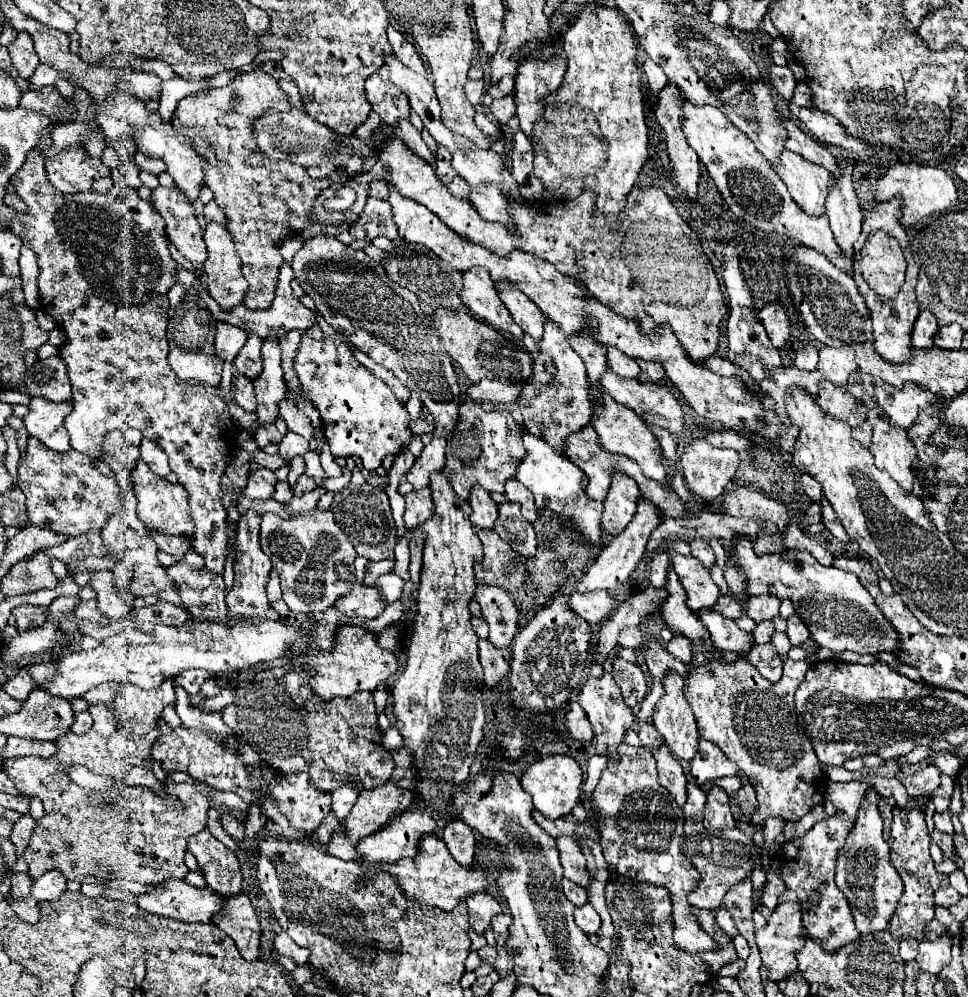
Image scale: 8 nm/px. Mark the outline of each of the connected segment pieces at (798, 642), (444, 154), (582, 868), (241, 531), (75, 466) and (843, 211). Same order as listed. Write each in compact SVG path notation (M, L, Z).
M792 614L792 616L788 618L786 634L788 634L788 638L790 638L792 646L802 646L802 644L804 644L804 642L808 642L808 638L810 638L808 628L800 622L800 618L798 618L796 614Z
M438 146L438 152L436 152L436 176L444 186L450 186L452 178L456 176L456 172L450 166L450 152L444 146Z
M568 836L558 838L558 850L560 850L560 864L564 868L564 878L568 878L574 884L584 886L588 890L590 878L588 878L588 868L584 862L582 850Z
M246 510L244 516L240 518L238 522L238 528L236 528L236 542L238 542L238 550L240 550L240 556L238 560L234 562L234 572L236 572L236 578L234 578L234 586L232 590L228 592L226 596L226 606L230 610L230 616L238 618L238 616L252 616L252 618L262 618L266 616L266 610L270 608L270 602L266 598L266 580L268 580L268 574L272 570L272 562L270 558L262 552L260 548L260 540L258 540L258 532L260 532L260 514L254 512L254 510Z
M36 438L28 440L26 452L20 456L18 486L22 488L22 494L24 492L30 524L62 532L66 536L78 536L88 530L102 530L108 516L120 508L124 498L114 472L102 458L94 460L76 450L60 454L48 450Z
M840 160L840 170L842 176L840 180L836 180L826 198L826 214L844 258L852 258L854 256L852 246L860 236L862 208L852 186L852 166L848 166L846 160Z

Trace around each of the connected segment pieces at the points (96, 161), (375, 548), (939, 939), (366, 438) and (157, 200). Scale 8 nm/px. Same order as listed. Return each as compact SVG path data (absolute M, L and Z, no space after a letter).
M78 146L78 148L70 148L70 150L60 152L56 158L46 160L46 174L52 182L52 186L56 190L60 190L62 194L78 194L78 192L92 190L92 184L96 180L110 176L110 170L100 162L100 158L90 158L86 154L86 150L82 146Z
M346 486L344 490L334 494L334 502L332 502L332 514L336 518L336 524L344 530L344 534L348 534L348 540L354 544L358 556L364 556L372 562L390 558L394 560L394 546L398 542L396 538L396 524L390 512L390 504L388 504L388 496L382 488L374 488L374 486Z
M932 920L926 938L920 942L916 956L920 970L930 974L940 974L942 968L948 966L950 962L950 946L952 946L952 936L948 934L948 930L938 920Z
M302 340L294 356L294 370L298 374L304 394L320 410L322 424L324 424L324 436L328 440L332 456L336 458L338 456L340 458L358 456L362 458L364 466L380 466L388 454L402 452L406 444L410 442L412 432L410 432L410 414L406 412L406 406L396 400L394 392L390 390L386 382L382 382L378 376L374 376L366 366L362 366L354 358L352 348L348 344L340 340Z
M158 186L152 190L152 204L166 222L168 240L196 270L204 272L204 262L208 258L204 230L200 228L188 198L178 188Z

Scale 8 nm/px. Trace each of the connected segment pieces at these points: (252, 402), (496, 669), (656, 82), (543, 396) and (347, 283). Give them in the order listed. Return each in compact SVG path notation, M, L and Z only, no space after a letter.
M238 376L234 382L234 400L246 410L246 412L254 412L256 410L256 398L254 398L254 388L252 388L252 380Z
M488 640L478 642L480 648L480 664L483 670L484 684L488 688L501 686L506 672L510 670L510 652L494 648Z
M650 58L642 64L642 72L644 72L644 82L652 92L660 92L668 82L666 74L662 72L662 68L656 62L652 62Z
M546 322L544 326L540 354L532 366L532 380L522 388L518 406L528 432L544 438L544 442L560 452L568 436L576 434L576 430L582 430L592 422L592 400L584 362L570 348L568 336L554 322Z
M316 236L304 242L302 250L292 260L292 270L298 284L314 300L316 312L340 332L348 342L362 350L376 364L390 370L406 388L422 394L422 404L434 416L434 432L430 446L424 446L420 458L406 474L416 490L428 486L428 476L444 468L444 446L446 436L458 422L460 406L460 384L454 372L452 358L444 354L440 336L432 322L434 314L420 320L420 298L394 282L384 270L382 262L376 262L362 250L354 250L332 236Z

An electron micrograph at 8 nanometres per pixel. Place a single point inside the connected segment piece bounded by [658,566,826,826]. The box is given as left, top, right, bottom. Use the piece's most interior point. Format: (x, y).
(754, 722)

